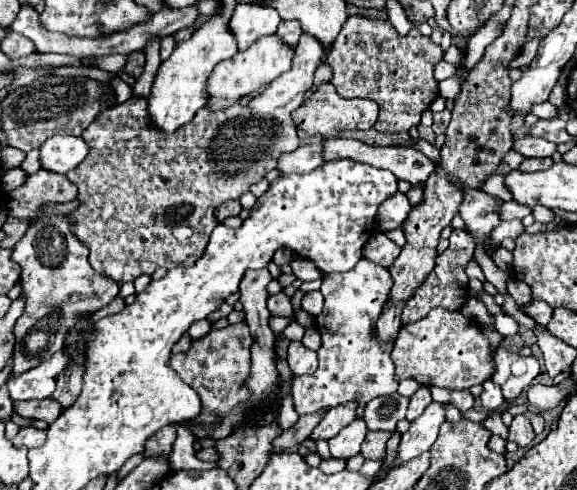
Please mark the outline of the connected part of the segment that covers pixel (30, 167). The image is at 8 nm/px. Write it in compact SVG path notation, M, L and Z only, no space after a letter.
M32 149L28 155L26 155L26 159L24 159L24 163L20 165L28 175L32 175L32 173L36 173L38 169L40 169L40 159L38 159L38 151L36 149Z

